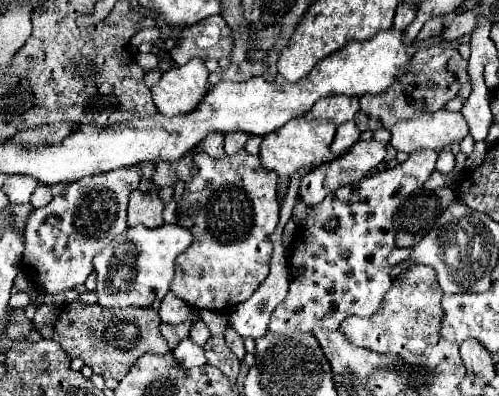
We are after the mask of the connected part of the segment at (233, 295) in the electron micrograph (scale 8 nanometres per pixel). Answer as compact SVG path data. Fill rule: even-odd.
M244 149L224 159L210 159L204 153L194 157L192 179L176 207L176 223L194 235L192 245L176 257L176 275L170 285L176 297L194 309L230 313L260 287L270 271L270 235L278 225L276 179L274 171L260 167L260 159Z

